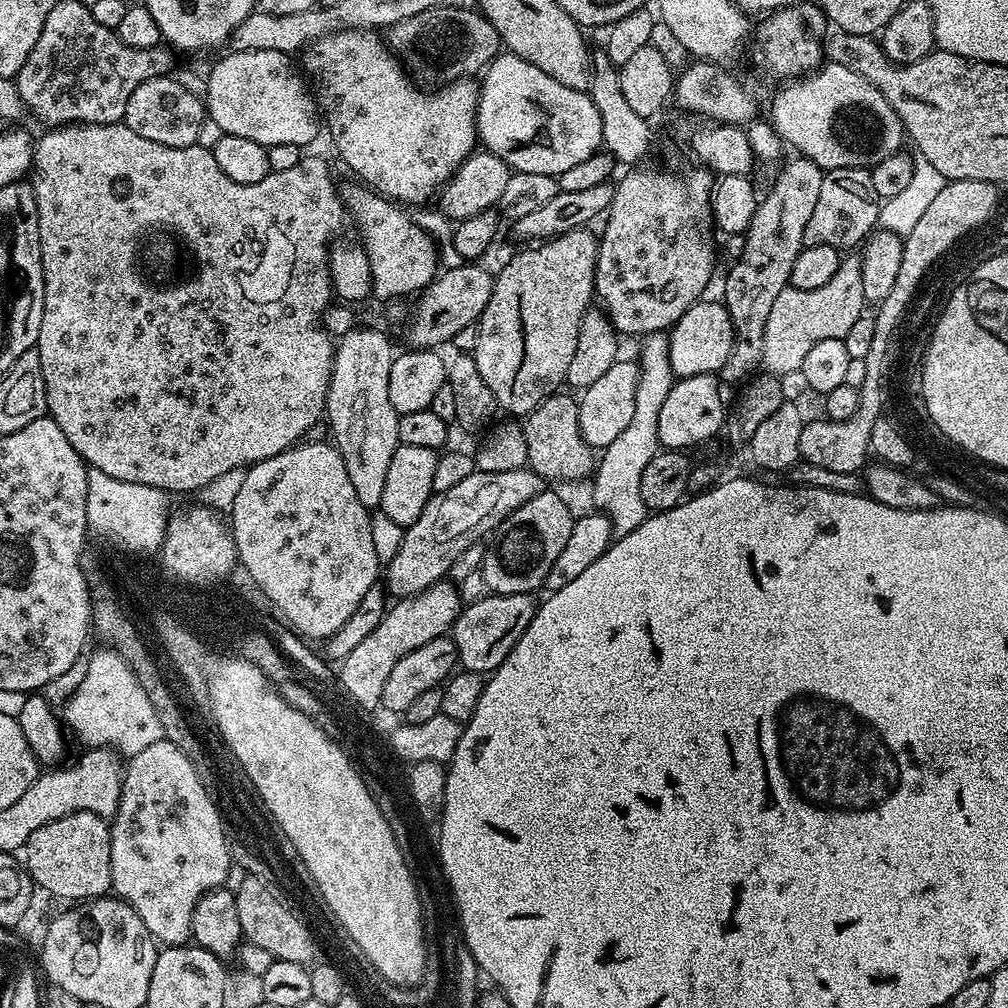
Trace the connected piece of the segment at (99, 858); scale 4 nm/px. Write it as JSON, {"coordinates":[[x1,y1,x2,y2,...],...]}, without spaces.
{"coordinates":[[75,812,66,814,66,818,58,818,54,822,46,822,46,826,38,826,34,834,24,843,22,849,22,864,33,885,60,900,68,902,87,902,112,892,112,871,110,870,110,842,112,829,109,821,93,812]]}

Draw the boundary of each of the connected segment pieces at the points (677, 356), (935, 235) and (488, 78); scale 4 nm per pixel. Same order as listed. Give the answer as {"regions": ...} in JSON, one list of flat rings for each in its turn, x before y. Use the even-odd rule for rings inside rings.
{"regions":[[[709,298,697,299,690,310,679,316,671,325,668,337,668,353,673,377,693,376,694,374,716,374,724,363,731,361,736,346,736,335,727,303]],[[950,180,944,183,940,193,934,197,934,202,930,202,930,206,926,209,917,225,903,237,903,250,901,265,898,266,897,277,893,283,893,288,886,294,886,298,880,300,877,304,874,318,873,342,870,345,870,354,866,354,864,361,866,362,866,379,863,380,860,390,860,401,858,402,858,410,854,410,851,418,846,418,846,422,834,422,827,418,819,418,820,420,809,419,804,425,802,434,800,435,800,458,806,462,810,462,814,466,822,466,822,470,838,470,839,472,855,472,859,473,861,469,869,463,870,460,870,433,874,430,874,422,878,422,883,415,884,408,880,405,884,398,884,384,886,384,886,376,889,374,891,366,898,363,898,355,896,356,896,346,898,344,896,338,898,336,898,328,903,325,905,314,909,309,910,303,921,289,921,282,931,273,932,268,938,262,940,257,951,253,963,241,963,236,975,233,975,228,979,224,984,224,992,216,992,211,996,208,996,192,997,185,990,182,978,182,977,180]],[[511,54,497,56,488,65,486,71,483,73,482,79,478,84,480,97,476,103,476,134,479,143,487,151,492,152,498,158,502,158,507,162,509,168,518,172,525,172,526,174,550,174,558,178,563,172,570,170,570,166,575,166,578,162,586,162,586,158,590,158,595,152,601,151,604,142,602,138,602,118,598,118,598,110,594,106,592,97,587,91,579,92,578,90,570,89,568,86,562,86,554,78,550,78,550,75,544,74,537,66,532,66,530,62,522,61]]]}

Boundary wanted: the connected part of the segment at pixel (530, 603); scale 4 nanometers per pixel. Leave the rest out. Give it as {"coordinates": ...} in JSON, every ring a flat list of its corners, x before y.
{"coordinates":[[533,593,526,594,484,594,481,600,473,604,465,603,460,610,460,617,450,629,452,640,456,644,456,658,459,667,470,672,490,674,514,650,514,642,522,638,522,630,530,626,538,607,538,600]]}

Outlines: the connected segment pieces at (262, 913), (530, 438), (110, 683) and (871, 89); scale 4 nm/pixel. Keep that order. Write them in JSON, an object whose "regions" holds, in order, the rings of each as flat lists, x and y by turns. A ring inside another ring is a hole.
{"regions":[[[245,875,240,888,235,889,238,906,238,922,244,931,243,939,256,946,262,946,273,955,274,960,298,962,305,966,313,963,318,944,300,912,290,907,285,897,273,897,269,892,267,879,263,875]],[[575,395,547,396,523,421,526,438,527,467,537,472,545,482,580,480,594,472,594,449,578,430,578,400]],[[101,648,101,652,87,657,86,678,82,678,78,690,62,705,62,724,84,746,107,746,121,757,131,758,146,750,146,746,154,746,154,742,165,739,162,723,130,664,112,648]],[[825,63,819,70,800,78,792,78,772,96,772,116,770,123,793,153,803,159,813,160,822,169,829,168,867,168,869,170,880,160,897,155,906,144,904,127,894,114,894,106,862,74,846,70,846,66]]]}

